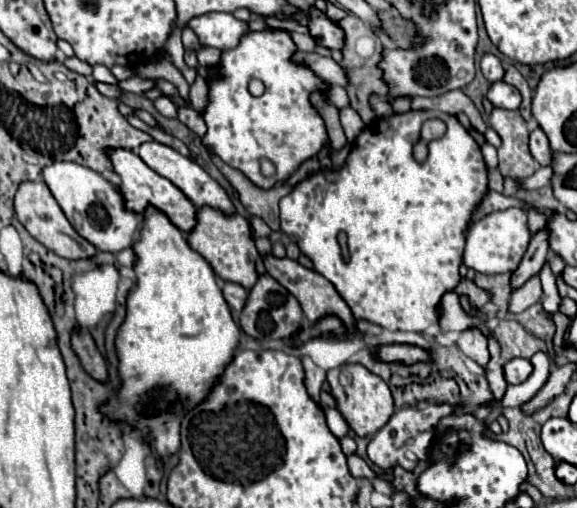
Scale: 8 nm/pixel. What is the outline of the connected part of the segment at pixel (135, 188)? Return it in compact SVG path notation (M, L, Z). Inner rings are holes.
M108 149L108 159L112 163L114 173L120 177L120 183L116 189L120 191L124 199L124 207L132 213L144 213L146 207L156 207L162 211L172 225L176 225L180 231L188 233L196 225L196 207L188 201L188 197L168 179L160 177L156 171L152 171L134 151L130 149Z

